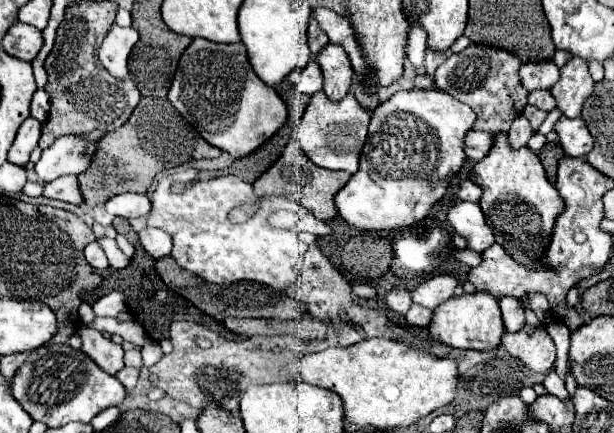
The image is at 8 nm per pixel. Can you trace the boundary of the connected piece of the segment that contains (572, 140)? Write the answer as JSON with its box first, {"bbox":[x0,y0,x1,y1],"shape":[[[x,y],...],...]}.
{"bbox":[553,116,593,156],"shape":[[[561,116],[553,130],[557,132],[559,136],[559,142],[561,142],[561,148],[565,150],[567,156],[585,156],[591,146],[593,146],[593,138],[587,130],[587,124],[583,122],[583,118],[567,118],[567,116]]]}

